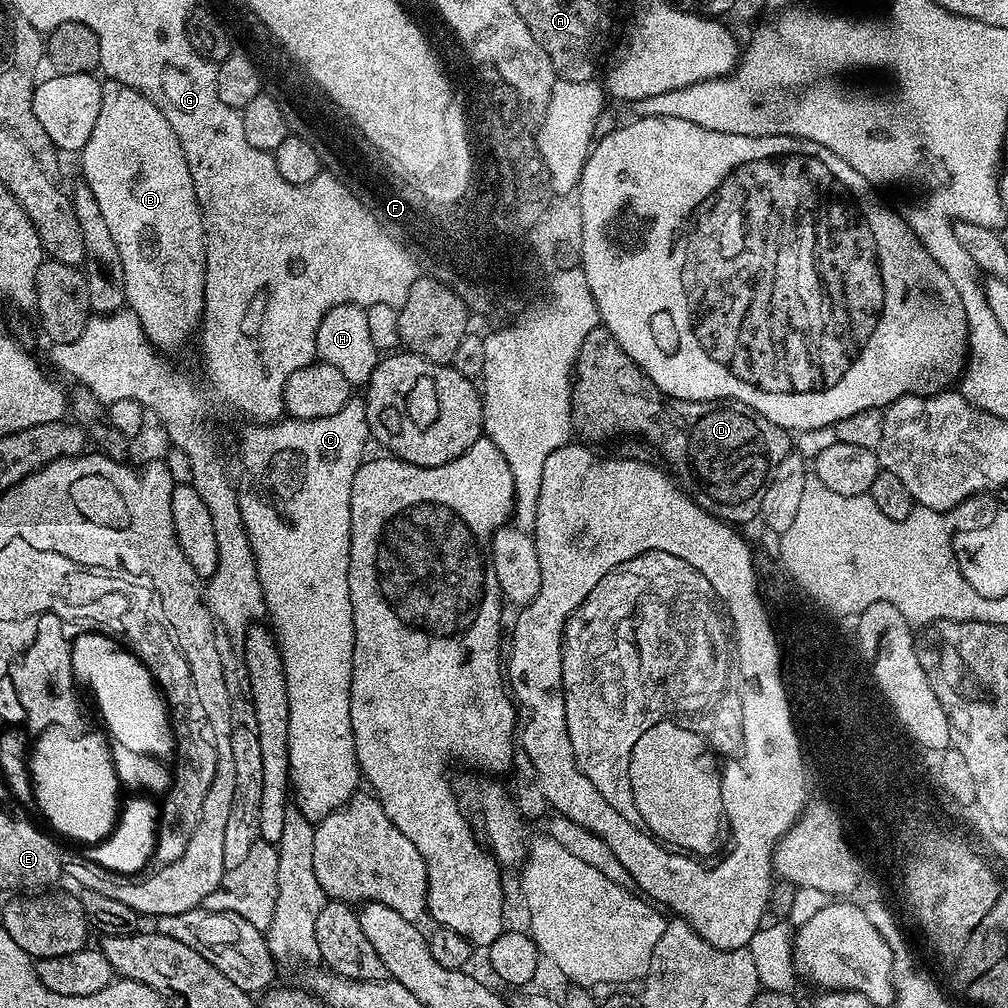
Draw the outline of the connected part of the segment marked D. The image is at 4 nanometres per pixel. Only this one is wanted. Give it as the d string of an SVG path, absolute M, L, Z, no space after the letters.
M598 326L594 330L590 330L590 334L586 334L586 339L584 339L582 346L578 350L578 358L574 365L574 379L572 380L572 426L575 435L584 442L592 442L588 440L612 440L615 436L637 436L638 439L645 440L654 451L660 452L661 458L665 460L663 463L671 469L680 487L687 492L695 504L702 506L710 515L716 516L719 520L723 520L733 526L741 526L740 524L746 523L747 520L753 519L755 521L759 517L764 488L768 485L771 474L778 466L778 462L782 462L782 458L786 458L790 454L789 433L774 422L770 422L770 418L758 414L758 410L754 410L750 406L740 404L737 400L683 400L681 396L667 396L633 362L630 354L626 354L626 350L622 350L622 346L618 346L614 334L610 334L607 327L604 326Z

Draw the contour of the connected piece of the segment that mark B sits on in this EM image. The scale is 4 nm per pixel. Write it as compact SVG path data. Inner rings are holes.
M105 79L103 81L102 106L98 120L78 158L80 158L80 168L84 171L84 176L82 176L83 183L87 184L94 194L94 202L98 202L98 210L102 214L102 218L106 218L106 226L118 246L118 254L122 254L122 270L126 270L127 307L138 318L146 338L157 350L176 348L179 344L186 343L191 336L193 339L194 333L199 329L200 320L204 317L204 283L206 282L204 215L200 213L198 198L194 194L194 178L190 178L190 166L186 162L184 151L170 126L170 122L166 122L164 112L158 110L158 106L154 106L154 102L150 102L150 98L146 98L138 90L134 90L125 84L120 84L116 80Z

